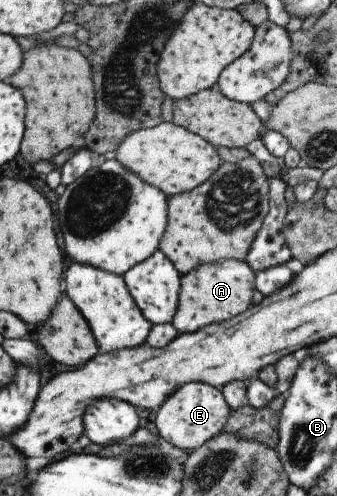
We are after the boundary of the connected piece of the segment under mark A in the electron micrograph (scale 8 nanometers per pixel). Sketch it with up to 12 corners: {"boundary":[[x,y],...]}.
{"boundary":[[243,260],[180,275],[171,326],[190,333],[251,306]]}

